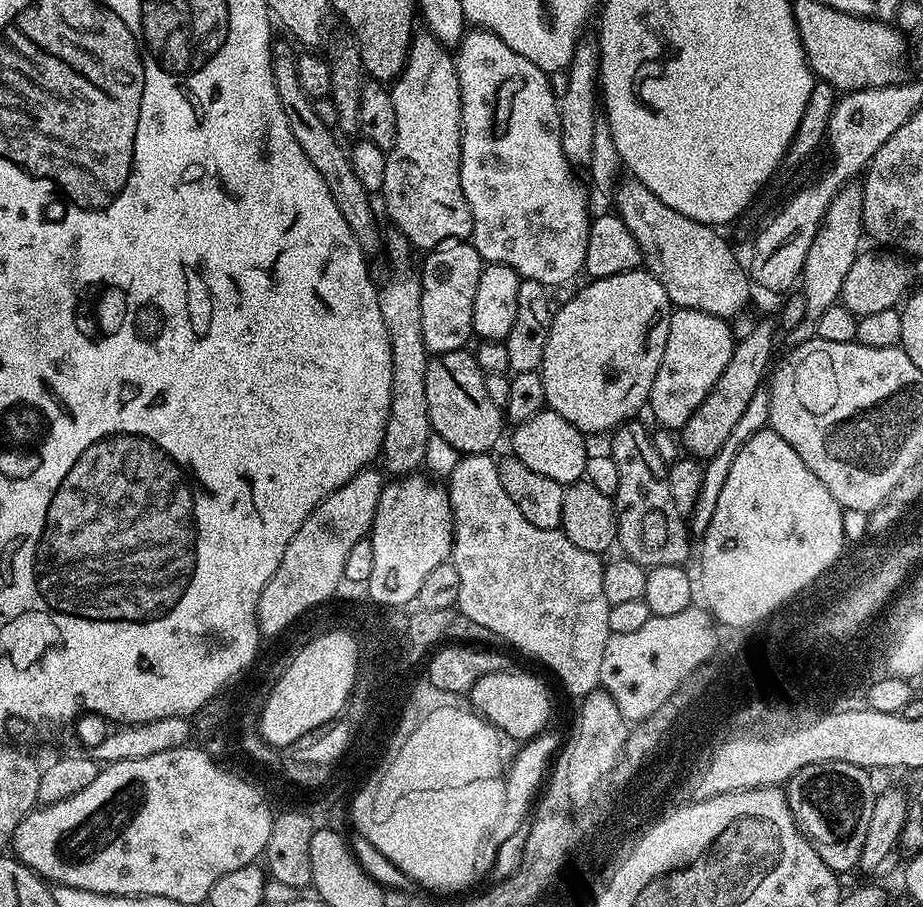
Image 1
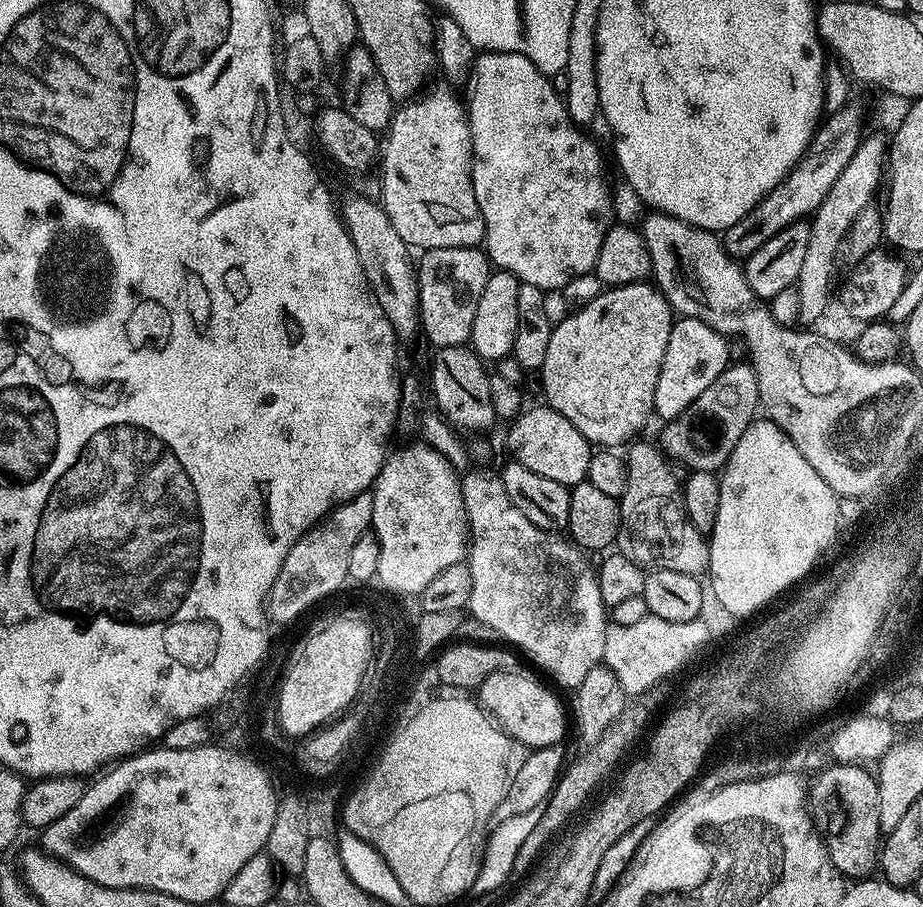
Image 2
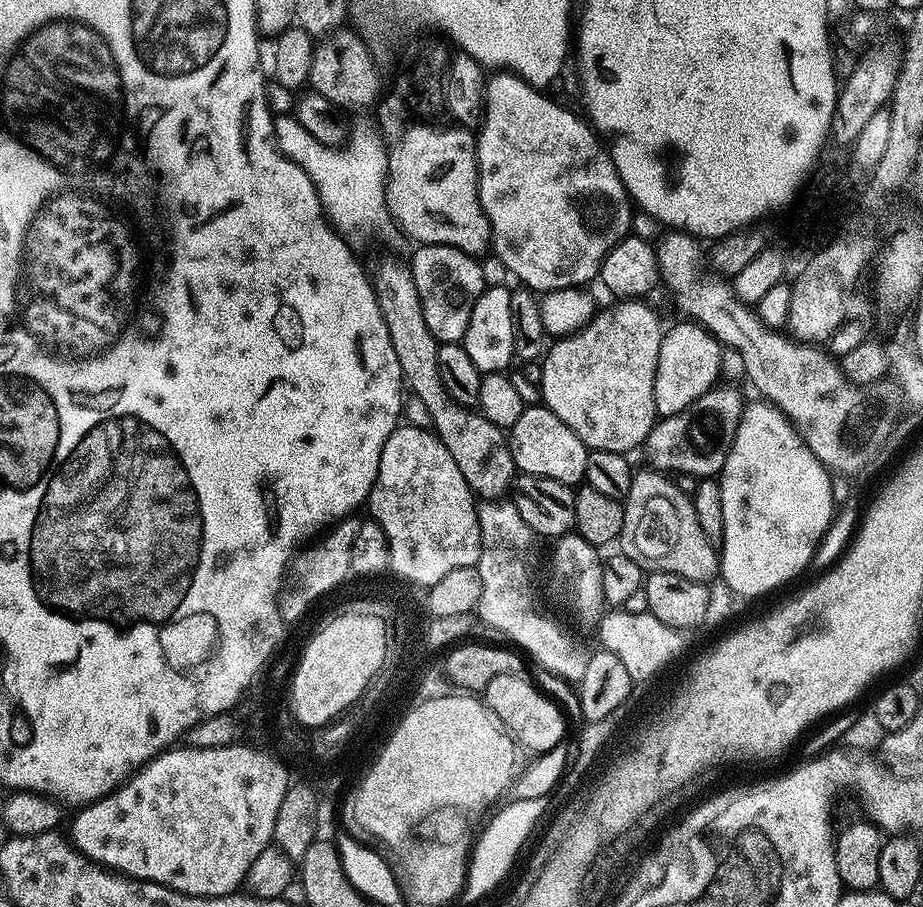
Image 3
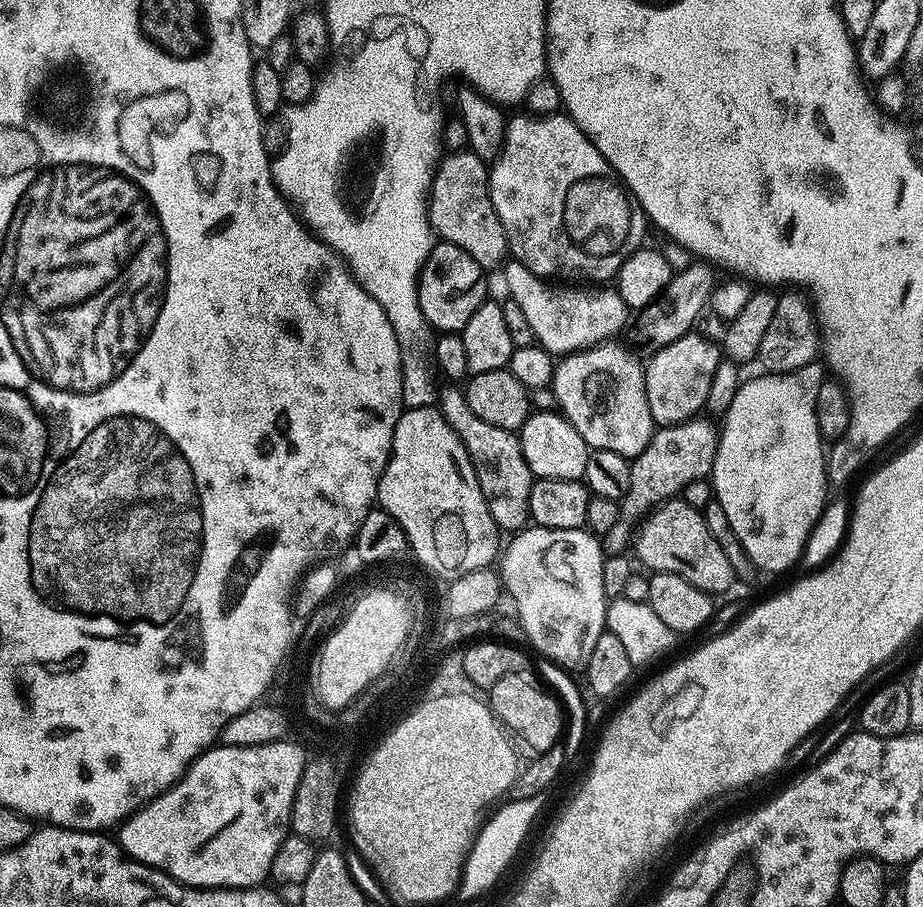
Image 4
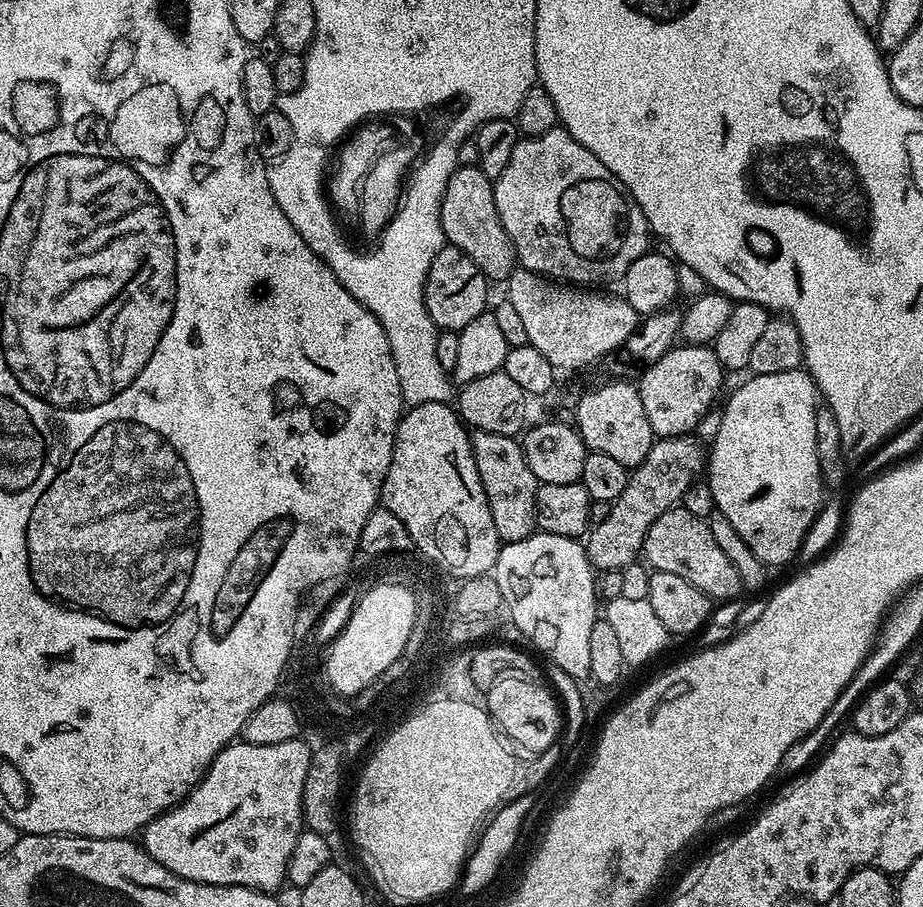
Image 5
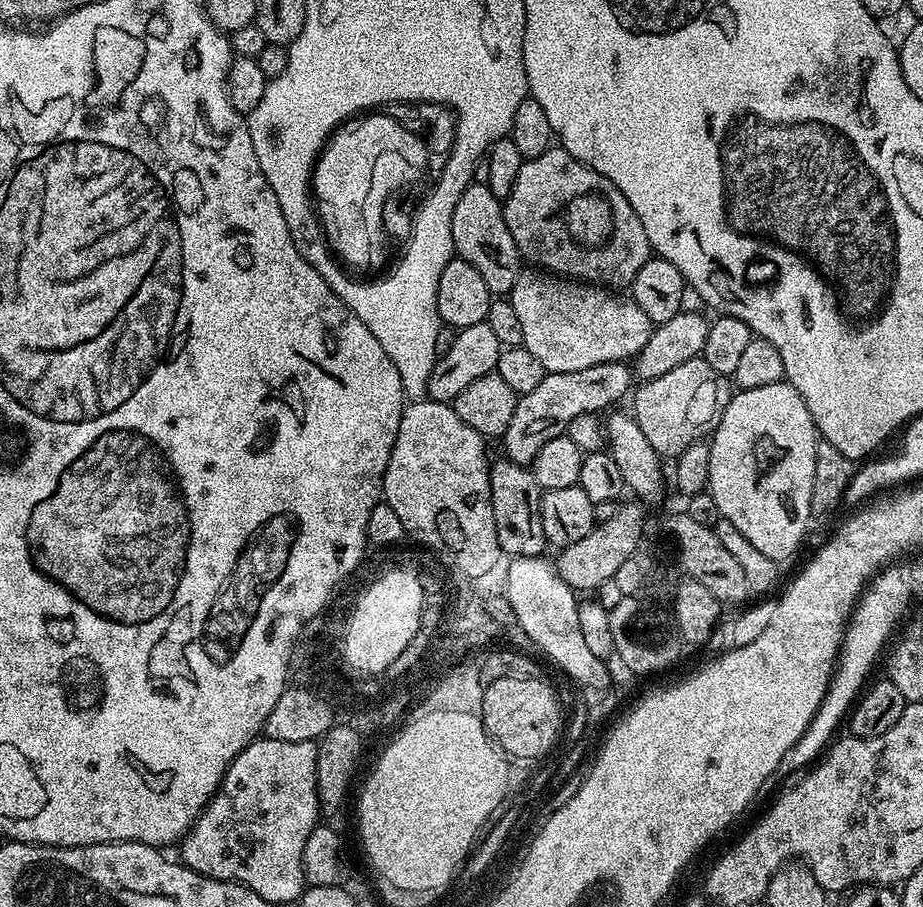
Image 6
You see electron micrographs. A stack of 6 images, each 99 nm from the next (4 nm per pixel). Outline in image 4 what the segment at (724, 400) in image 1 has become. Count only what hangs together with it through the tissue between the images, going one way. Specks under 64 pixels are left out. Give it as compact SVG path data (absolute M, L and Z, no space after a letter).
M693 418L681 424L657 427L646 450L631 461L630 490L624 495L622 512L625 517L640 518L656 505L679 497L684 488L699 479L708 480L712 475L714 458L718 454L720 428L708 420Z

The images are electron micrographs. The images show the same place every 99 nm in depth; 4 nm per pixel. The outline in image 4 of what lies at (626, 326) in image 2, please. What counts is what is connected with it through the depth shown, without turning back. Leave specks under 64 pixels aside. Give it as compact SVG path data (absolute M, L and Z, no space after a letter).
M615 339L604 341L602 344L594 344L590 348L581 348L578 352L567 353L563 357L564 361L556 364L556 372L552 375L551 389L555 396L554 404L562 415L570 422L570 426L574 426L574 430L578 430L578 434L582 434L582 438L588 443L589 449L592 450L610 450L614 454L622 454L623 456L634 458L638 454L642 454L642 450L646 450L646 446L650 442L653 432L656 431L658 425L652 421L650 414L650 402L646 402L646 382L644 381L644 364L639 360L630 349L624 344L616 344Z

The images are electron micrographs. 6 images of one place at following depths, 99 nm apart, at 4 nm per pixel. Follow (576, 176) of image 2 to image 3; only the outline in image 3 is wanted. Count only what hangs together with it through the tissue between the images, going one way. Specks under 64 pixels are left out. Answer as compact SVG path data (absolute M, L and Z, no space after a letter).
M501 73L487 81L484 90L484 122L478 129L476 136L476 165L480 171L480 201L482 210L490 222L492 231L491 251L496 251L496 256L520 279L523 287L532 289L537 294L553 292L559 288L575 288L577 286L588 286L591 280L595 281L600 274L600 267L610 254L610 250L618 242L622 242L625 236L632 231L632 217L634 215L634 204L630 199L628 191L624 189L622 178L614 166L609 149L604 148L601 137L594 131L587 119L575 116L568 108L563 108L558 99L545 94L541 89L532 88L525 83L520 76L511 73Z

